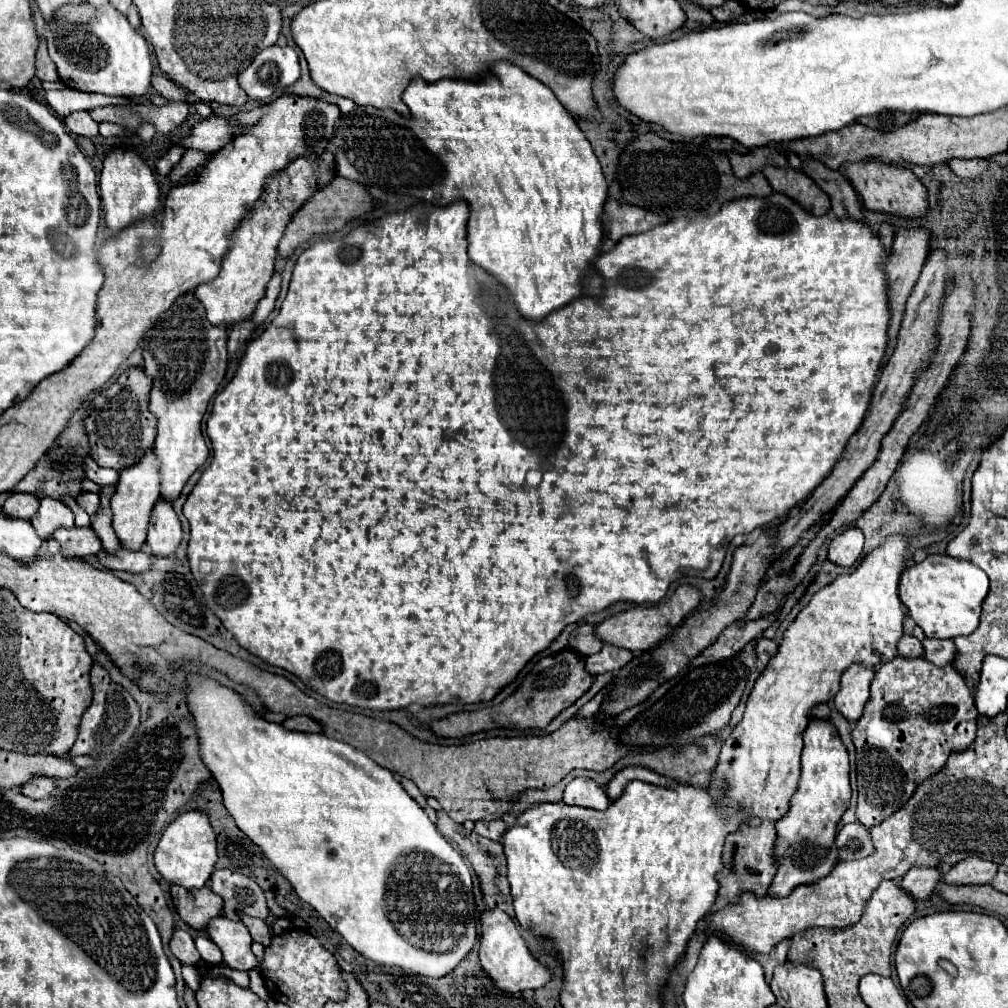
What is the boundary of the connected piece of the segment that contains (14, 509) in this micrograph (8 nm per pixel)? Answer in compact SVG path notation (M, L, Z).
M11 494L5 500L3 512L13 516L13 518L21 518L21 520L31 520L31 516L37 512L39 508L39 500L31 494Z

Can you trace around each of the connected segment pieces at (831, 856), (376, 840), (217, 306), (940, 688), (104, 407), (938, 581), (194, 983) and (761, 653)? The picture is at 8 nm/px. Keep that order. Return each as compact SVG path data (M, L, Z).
M811 720L803 732L803 754L801 754L801 778L795 794L791 796L789 810L777 820L777 842L773 860L777 866L775 878L769 886L769 896L789 896L797 886L811 884L825 878L839 862L835 846L837 822L851 800L849 786L849 756L831 722Z
M195 676L189 680L187 704L195 718L203 762L207 764L213 778L217 780L217 784L223 792L225 808L233 816L235 824L249 836L251 842L255 842L263 850L263 854L271 860L271 864L291 882L291 886L295 888L299 898L305 900L307 904L311 904L335 932L339 932L367 960L373 960L375 964L381 964L381 966L397 966L411 974L419 974L419 976L427 976L427 978L429 976L443 978L449 972L453 972L461 960L465 960L465 956L471 952L471 948L477 940L477 918L475 918L471 872L469 872L465 860L461 858L461 854L439 834L439 830L429 820L425 810L403 790L403 786L399 784L399 780L395 778L393 772L375 764L361 750L353 750L353 746L347 746L345 742L327 738L325 734L289 732L281 724L273 724L273 722L259 718L239 694L235 694L233 690L229 690L225 686L219 686L217 682L213 682L209 678Z
M297 158L295 162L291 162L291 166L287 166L287 170L275 174L275 178L269 178L263 198L251 208L251 214L247 218L243 218L241 226L235 230L235 234L231 238L231 248L223 258L219 276L209 284L197 286L195 298L205 306L207 320L213 326L231 328L233 324L247 320L253 314L257 302L265 296L267 284L273 276L277 244L283 238L283 230L285 230L289 218L319 188L317 168L319 168L319 164L315 160Z
M895 656L891 662L879 666L871 682L871 698L851 732L857 750L857 820L871 828L897 812L913 796L917 784L935 776L937 770L943 770L953 752L965 750L975 740L975 730L977 708L971 690L951 664L939 668L925 658Z
M129 368L117 378L111 388L103 390L93 398L93 408L85 418L85 428L89 436L91 458L99 466L115 468L117 472L121 472L123 468L137 464L153 448L157 430L155 416L147 410L149 390L151 378L145 376L141 368Z
M929 554L923 562L909 566L899 578L899 598L929 638L971 634L979 626L981 604L989 590L990 581L985 572L967 560L957 560L947 554Z
M183 964L183 980L185 980L185 984L195 992L197 988L199 988L199 970L195 968L195 966L191 966L191 964Z
M759 638L757 640L757 658L763 666L769 664L769 660L775 652L777 652L777 644L773 640L769 640L769 638Z

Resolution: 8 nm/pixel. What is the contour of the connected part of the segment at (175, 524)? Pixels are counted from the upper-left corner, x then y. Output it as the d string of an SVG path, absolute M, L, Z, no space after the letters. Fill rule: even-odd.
M159 500L151 512L147 546L153 556L171 556L181 542L181 522L169 502Z

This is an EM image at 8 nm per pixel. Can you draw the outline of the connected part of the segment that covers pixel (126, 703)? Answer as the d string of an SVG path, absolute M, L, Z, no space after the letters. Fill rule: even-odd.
M97 662L91 668L91 688L93 688L93 702L81 718L79 736L77 736L77 742L73 744L71 752L67 754L69 758L83 756L83 754L97 756L97 754L115 752L133 738L133 734L141 722L139 720L139 706L133 700L133 696L121 684L113 682L109 678L109 672L103 666L99 666Z

